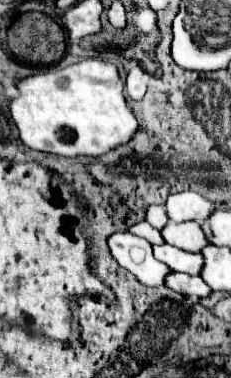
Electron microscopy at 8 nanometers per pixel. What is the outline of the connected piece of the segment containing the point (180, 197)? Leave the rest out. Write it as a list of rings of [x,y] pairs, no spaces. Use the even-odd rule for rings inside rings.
[[[193,190],[171,194],[167,198],[167,216],[173,222],[195,220],[203,224],[211,212],[213,212],[213,204]]]

